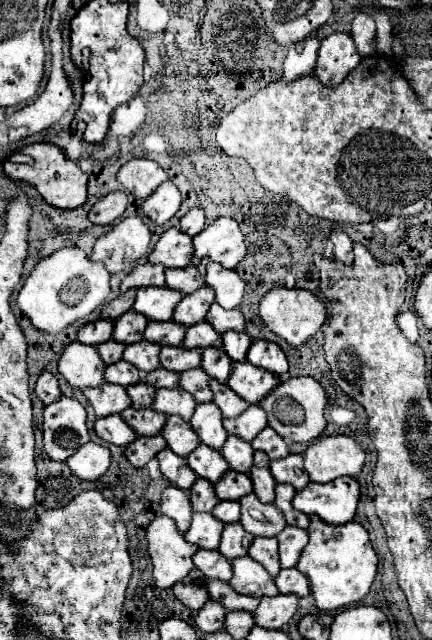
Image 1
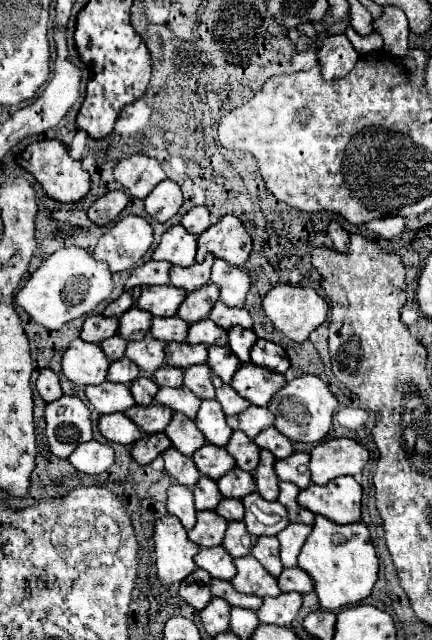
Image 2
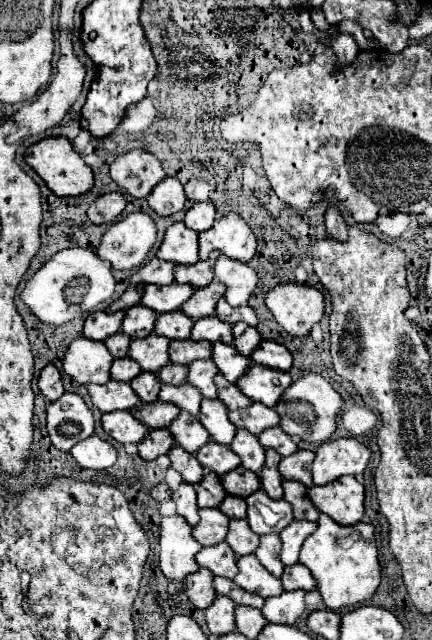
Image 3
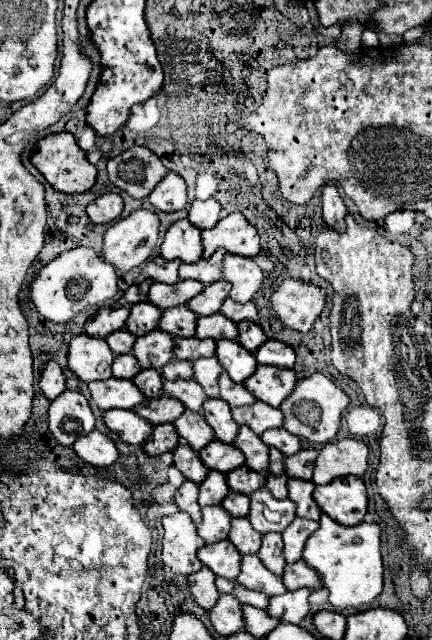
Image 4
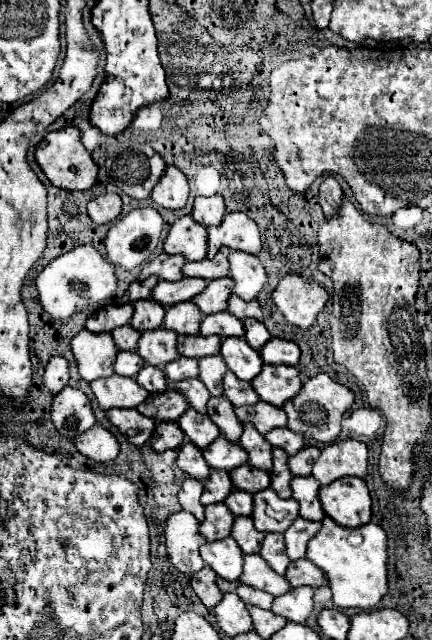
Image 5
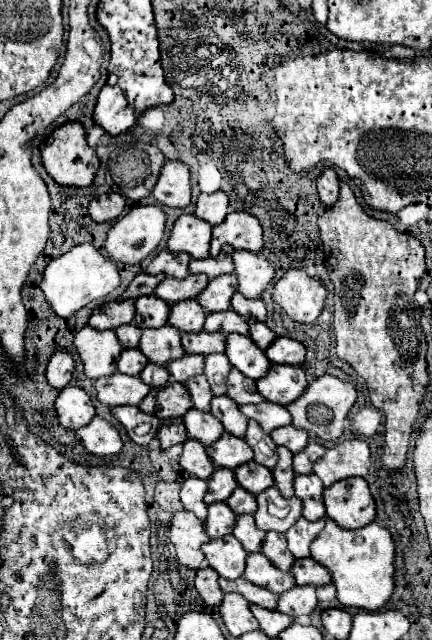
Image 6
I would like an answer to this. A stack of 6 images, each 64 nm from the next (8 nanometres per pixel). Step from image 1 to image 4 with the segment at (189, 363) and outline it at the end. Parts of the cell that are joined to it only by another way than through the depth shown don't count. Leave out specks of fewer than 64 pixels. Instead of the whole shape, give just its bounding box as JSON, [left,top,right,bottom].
[174,336,216,360]

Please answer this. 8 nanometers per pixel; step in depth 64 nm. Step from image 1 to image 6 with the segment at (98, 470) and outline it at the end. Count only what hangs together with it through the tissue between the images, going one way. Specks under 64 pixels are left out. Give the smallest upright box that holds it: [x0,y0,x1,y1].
[76,416,122,456]

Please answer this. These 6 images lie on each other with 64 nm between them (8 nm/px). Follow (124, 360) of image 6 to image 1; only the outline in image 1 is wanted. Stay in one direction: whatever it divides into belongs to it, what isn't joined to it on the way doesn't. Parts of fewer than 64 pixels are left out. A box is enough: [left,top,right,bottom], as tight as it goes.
[104,360,140,386]

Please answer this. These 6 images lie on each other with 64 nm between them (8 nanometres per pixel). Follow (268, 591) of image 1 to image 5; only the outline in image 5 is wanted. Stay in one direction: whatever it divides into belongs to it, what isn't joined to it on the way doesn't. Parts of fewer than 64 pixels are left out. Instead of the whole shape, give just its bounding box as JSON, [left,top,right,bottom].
[240,554,290,596]

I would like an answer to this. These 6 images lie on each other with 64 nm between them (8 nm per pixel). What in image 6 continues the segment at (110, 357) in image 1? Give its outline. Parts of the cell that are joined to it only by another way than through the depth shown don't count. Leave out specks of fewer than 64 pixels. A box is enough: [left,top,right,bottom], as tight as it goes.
[114,324,142,348]

